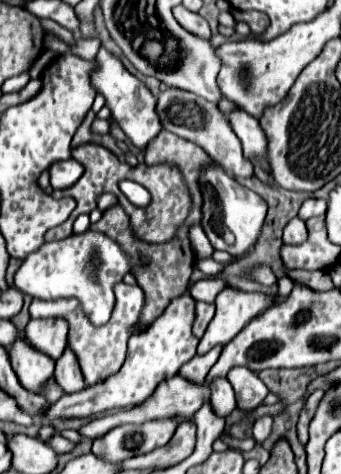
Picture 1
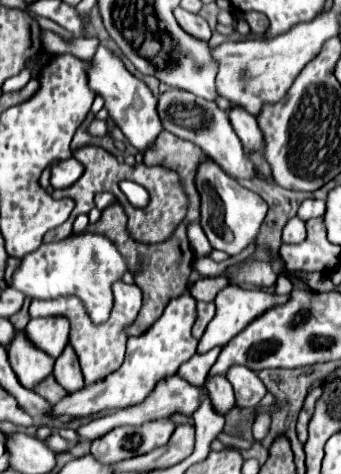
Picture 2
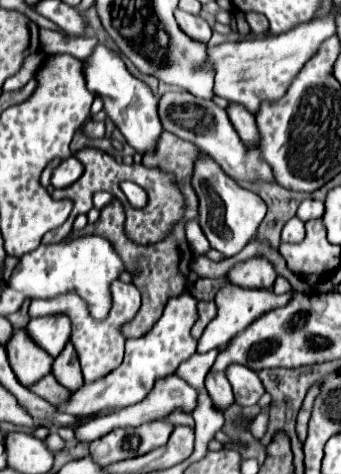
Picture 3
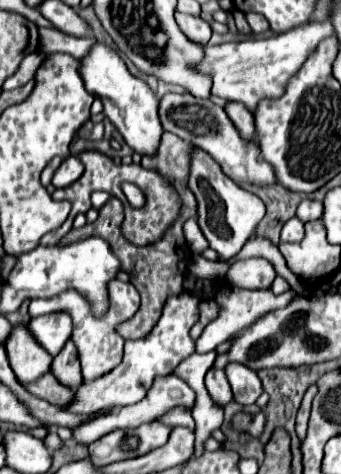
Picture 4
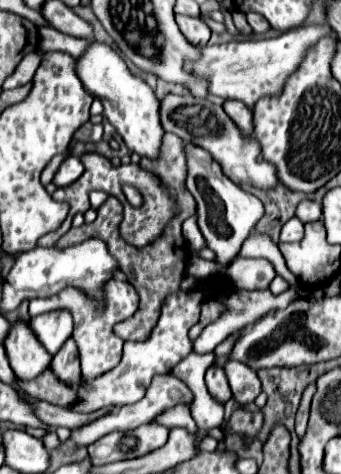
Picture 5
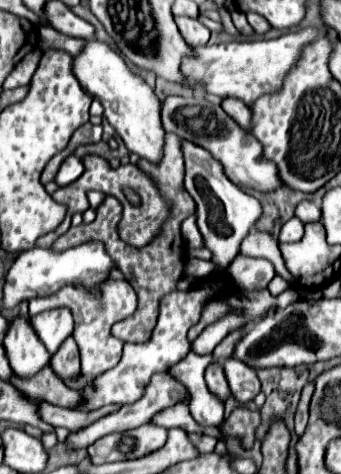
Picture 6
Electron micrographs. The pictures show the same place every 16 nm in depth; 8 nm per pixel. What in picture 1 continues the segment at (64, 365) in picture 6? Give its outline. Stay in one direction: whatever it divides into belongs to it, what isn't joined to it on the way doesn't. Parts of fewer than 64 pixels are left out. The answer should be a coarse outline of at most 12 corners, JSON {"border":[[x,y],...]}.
{"border":[[72,350],[56,360],[56,384],[74,394],[86,388]]}

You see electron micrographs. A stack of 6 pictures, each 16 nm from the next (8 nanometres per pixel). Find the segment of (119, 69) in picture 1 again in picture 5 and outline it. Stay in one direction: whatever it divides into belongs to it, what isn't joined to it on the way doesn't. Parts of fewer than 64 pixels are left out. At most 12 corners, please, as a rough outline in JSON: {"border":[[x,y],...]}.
{"border":[[110,46],[76,60],[84,88],[140,156],[156,158],[160,100]]}

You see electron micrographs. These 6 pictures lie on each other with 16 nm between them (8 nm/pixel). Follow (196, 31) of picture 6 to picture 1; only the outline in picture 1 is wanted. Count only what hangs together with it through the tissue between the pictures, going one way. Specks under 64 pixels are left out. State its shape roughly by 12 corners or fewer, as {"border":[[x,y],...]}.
{"border":[[178,4],[172,12],[188,32],[210,38],[202,16]]}

